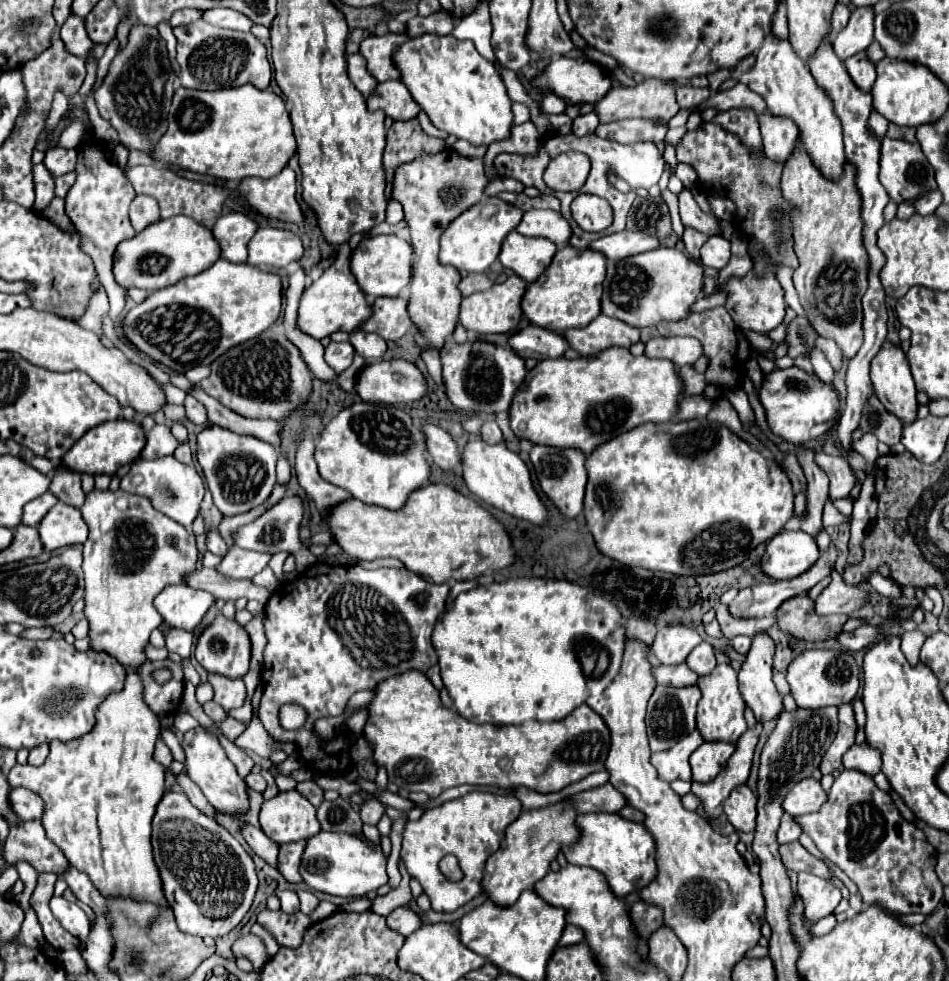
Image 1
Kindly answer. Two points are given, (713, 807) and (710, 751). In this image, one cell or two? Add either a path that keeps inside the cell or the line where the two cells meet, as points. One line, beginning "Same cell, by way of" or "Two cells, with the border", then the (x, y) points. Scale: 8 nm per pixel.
Two cells, with the border (693, 783), (707, 784), (718, 776), (727, 766), (730, 756), (735, 752), (735, 743)

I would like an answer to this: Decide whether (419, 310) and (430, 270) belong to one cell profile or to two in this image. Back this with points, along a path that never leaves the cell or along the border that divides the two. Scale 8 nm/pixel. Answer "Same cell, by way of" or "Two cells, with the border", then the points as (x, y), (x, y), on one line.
Same cell, by way of (427, 291)

